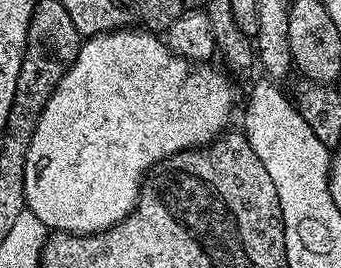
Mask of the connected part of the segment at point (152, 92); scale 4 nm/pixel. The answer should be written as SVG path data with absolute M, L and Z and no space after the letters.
M125 27L113 29L110 33L98 33L81 44L74 63L66 71L66 75L58 83L56 90L50 95L42 115L34 129L34 139L30 141L30 151L26 157L26 175L24 176L24 203L27 212L35 215L43 223L45 230L58 233L103 233L119 221L126 220L136 207L140 198L140 187L149 172L170 155L180 153L184 149L199 149L216 140L229 128L228 120L232 117L232 108L236 105L236 93L230 82L224 78L223 68L215 69L212 63L196 63L191 67L189 62L173 53L163 40L160 41L152 33L144 29Z

